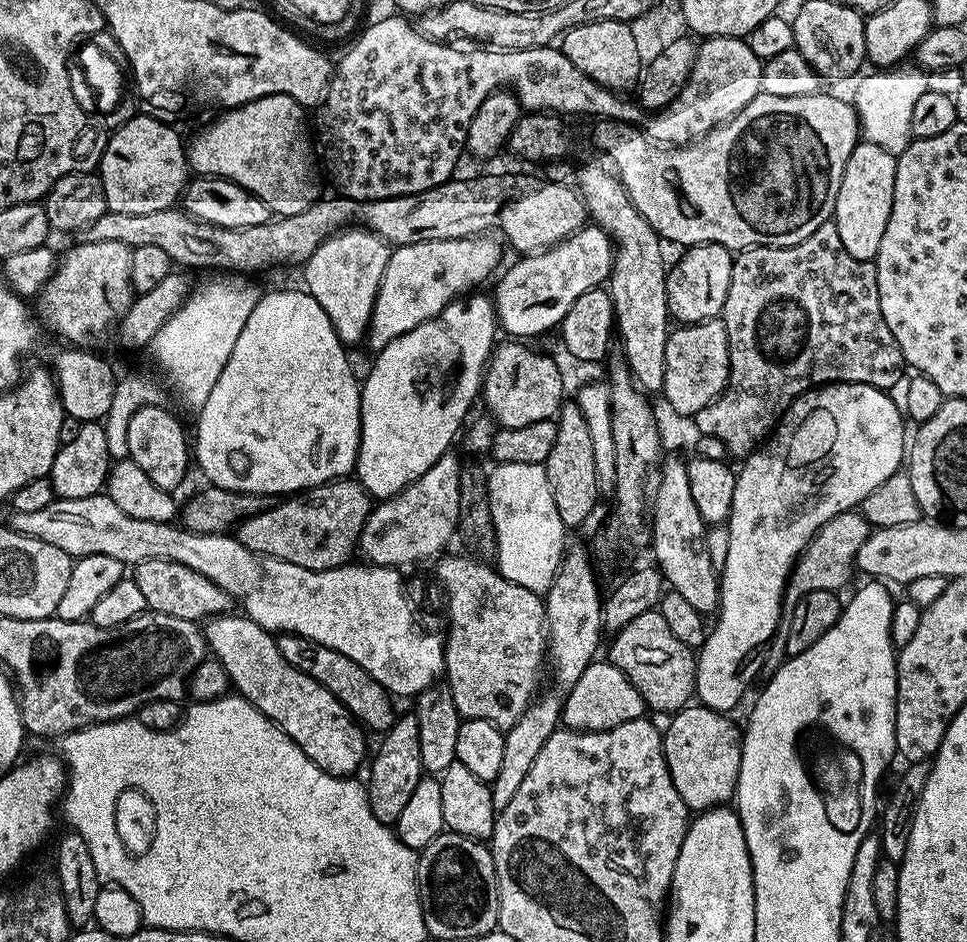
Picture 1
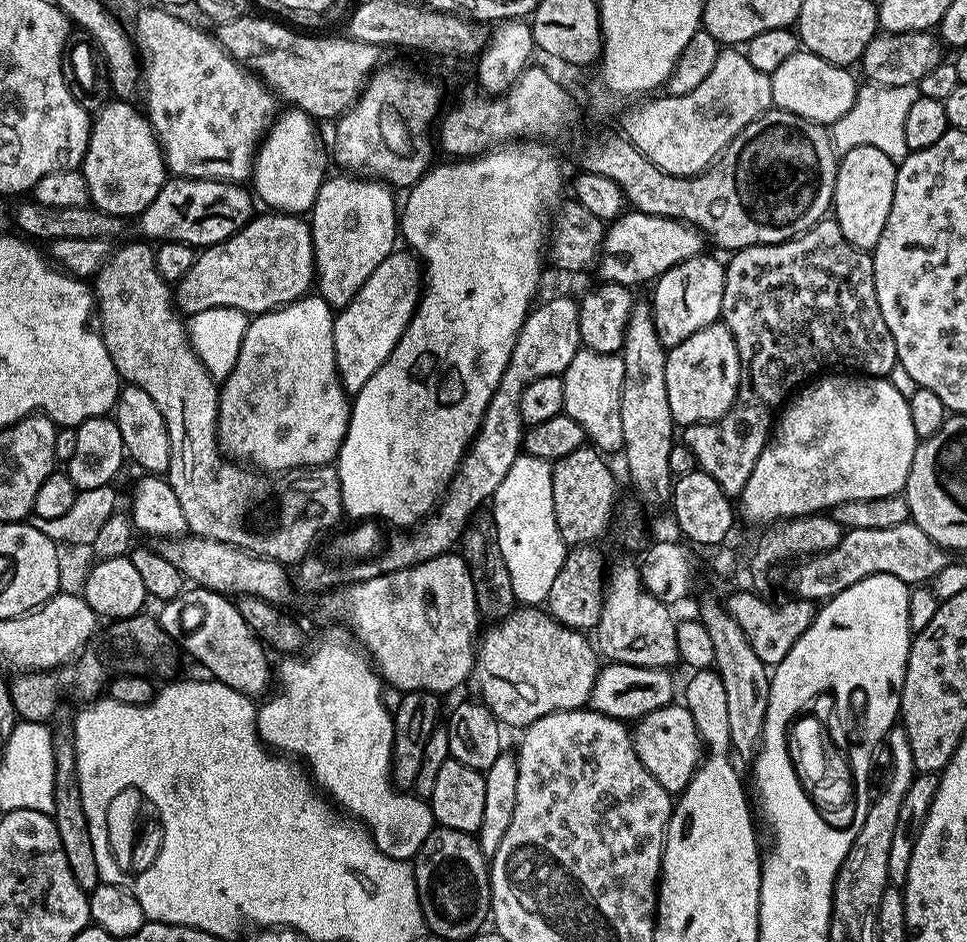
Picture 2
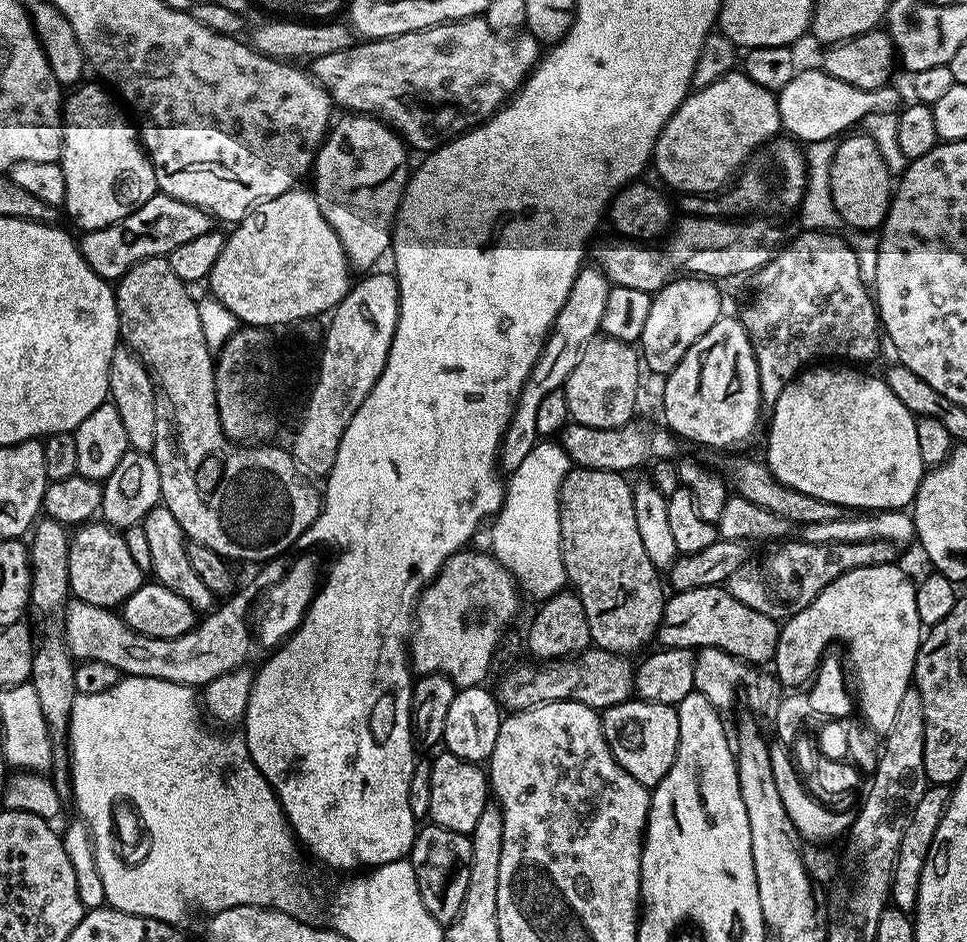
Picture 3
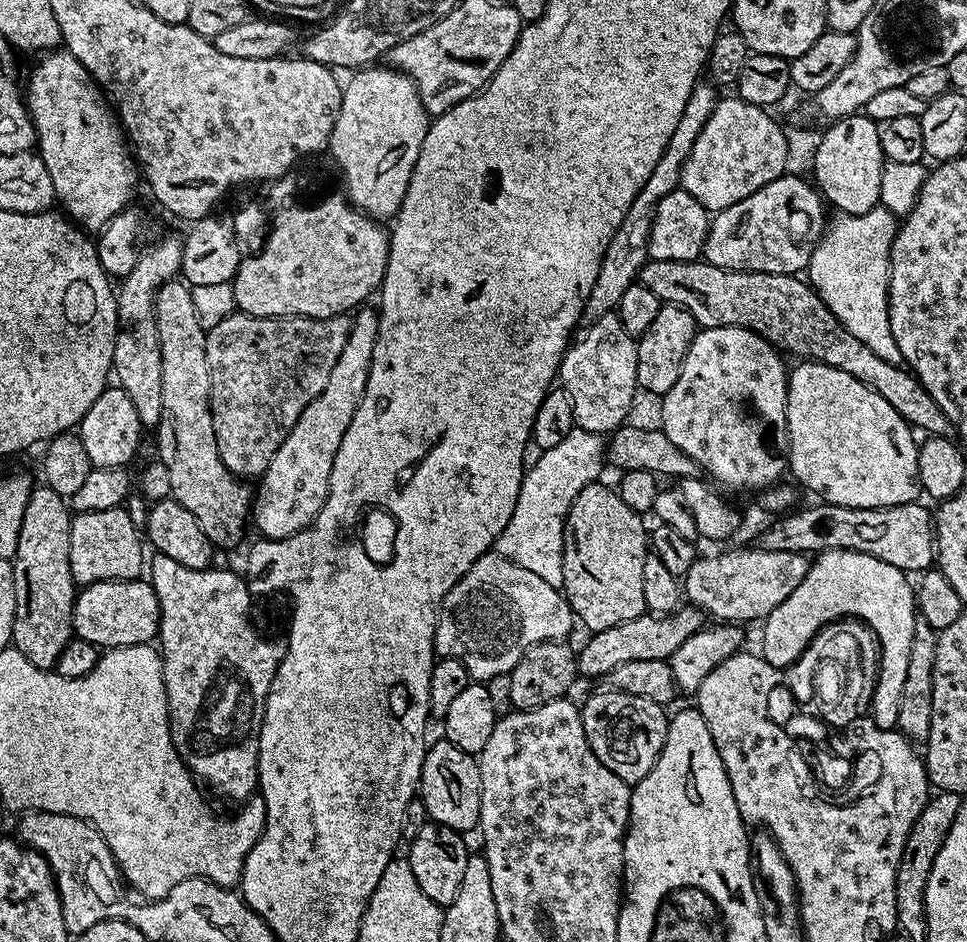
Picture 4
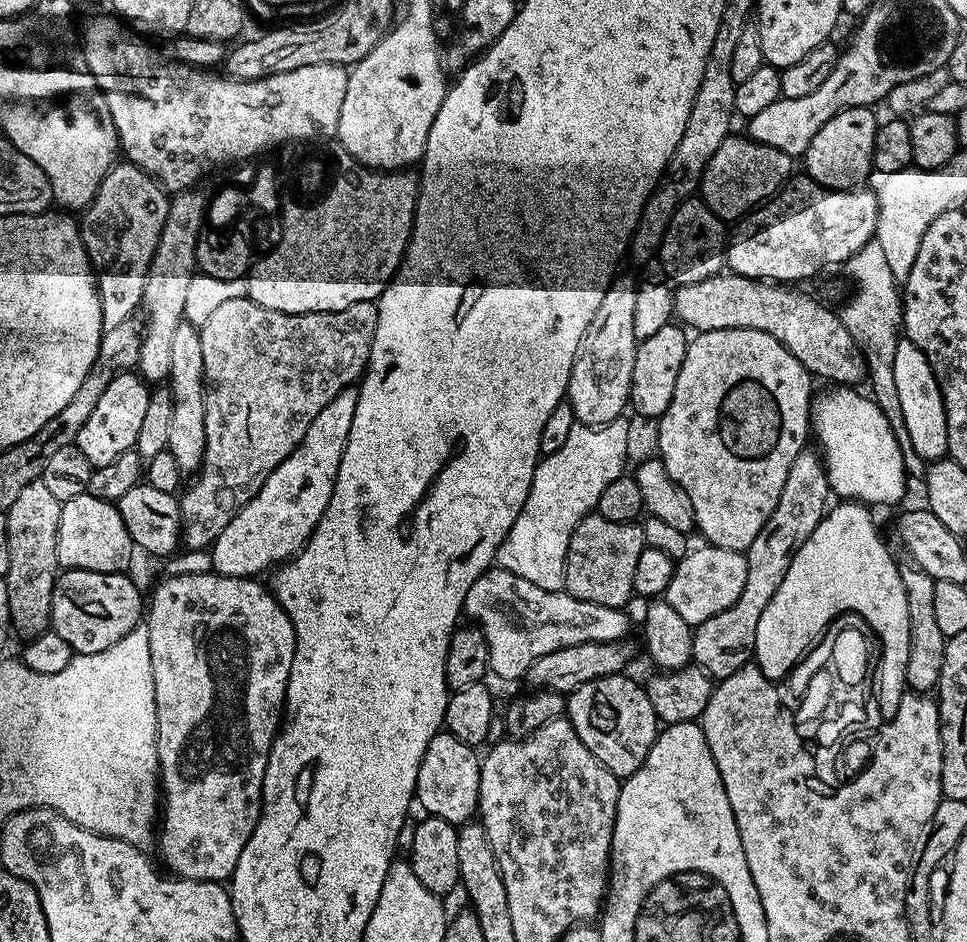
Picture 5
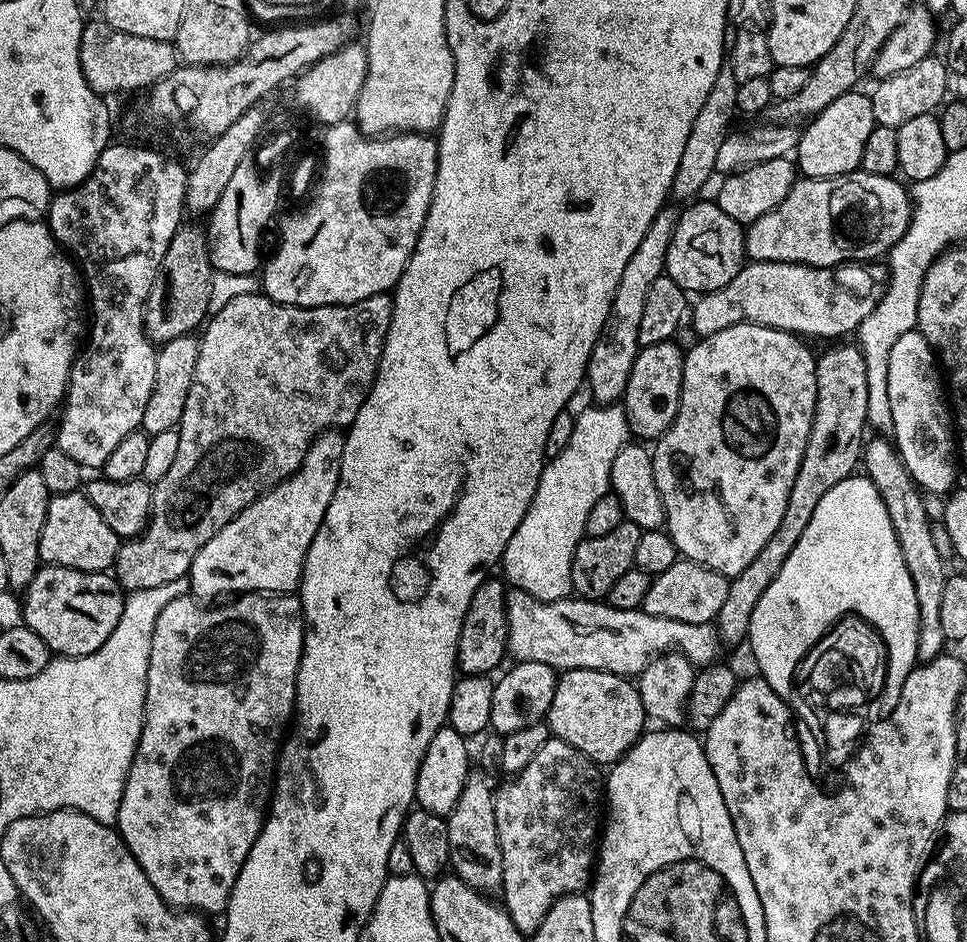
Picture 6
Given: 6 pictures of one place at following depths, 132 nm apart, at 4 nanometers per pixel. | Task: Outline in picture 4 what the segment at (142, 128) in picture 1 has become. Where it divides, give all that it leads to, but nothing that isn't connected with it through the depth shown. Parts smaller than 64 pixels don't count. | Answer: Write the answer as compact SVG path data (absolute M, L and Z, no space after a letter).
M67 50L47 53L44 60L32 72L32 81L26 84L26 103L36 127L36 148L38 155L50 170L50 182L54 182L59 207L81 229L99 230L107 226L123 208L129 207L136 196L138 164L133 149L126 139L126 133L101 87L92 75Z

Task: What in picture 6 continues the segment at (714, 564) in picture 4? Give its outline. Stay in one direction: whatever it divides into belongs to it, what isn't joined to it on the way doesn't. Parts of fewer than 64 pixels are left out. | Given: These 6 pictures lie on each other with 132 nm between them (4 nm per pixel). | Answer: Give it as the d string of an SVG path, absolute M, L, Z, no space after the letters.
M678 558L674 566L670 566L670 570L655 576L650 590L646 590L642 610L651 616L661 616L678 622L706 624L715 621L722 610L722 602L726 602L729 583L729 577L718 574L713 568Z

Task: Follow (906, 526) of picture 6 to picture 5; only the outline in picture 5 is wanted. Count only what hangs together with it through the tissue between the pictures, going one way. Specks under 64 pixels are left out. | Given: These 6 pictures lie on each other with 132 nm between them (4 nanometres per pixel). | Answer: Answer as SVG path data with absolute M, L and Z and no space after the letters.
M904 562L899 565L902 590L906 590L906 614L910 618L910 654L906 654L906 685L913 692L931 693L942 674L946 654L946 638L938 627L934 611L936 581L918 565Z

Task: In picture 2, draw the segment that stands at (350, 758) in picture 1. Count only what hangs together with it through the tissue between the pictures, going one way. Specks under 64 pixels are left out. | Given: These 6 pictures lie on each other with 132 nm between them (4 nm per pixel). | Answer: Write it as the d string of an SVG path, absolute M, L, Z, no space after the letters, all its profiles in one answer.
M192 586L172 600L163 601L159 608L158 619L165 636L172 639L177 649L185 648L211 679L253 698L263 697L269 691L268 683L274 680L274 664L268 661L269 649L246 626L242 614L238 614L235 603L225 593Z

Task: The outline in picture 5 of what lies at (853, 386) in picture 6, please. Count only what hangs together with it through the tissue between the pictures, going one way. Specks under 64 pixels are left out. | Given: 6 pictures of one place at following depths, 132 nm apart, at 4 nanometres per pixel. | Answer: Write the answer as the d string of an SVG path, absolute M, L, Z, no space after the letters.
M805 446L798 458L794 458L790 474L786 474L786 483L778 497L778 506L774 506L774 514L766 518L766 526L762 526L762 530L758 530L758 538L750 542L746 553L746 586L738 602L734 602L734 606L722 610L714 618L706 618L706 622L695 625L692 658L713 681L722 681L734 674L734 670L742 670L742 666L746 666L755 657L756 635L762 610L770 606L770 598L774 598L778 586L782 586L782 578L786 578L786 570L790 570L794 554L798 554L800 547L824 520L830 508L828 496L830 497L828 471L824 468L821 453L815 447Z

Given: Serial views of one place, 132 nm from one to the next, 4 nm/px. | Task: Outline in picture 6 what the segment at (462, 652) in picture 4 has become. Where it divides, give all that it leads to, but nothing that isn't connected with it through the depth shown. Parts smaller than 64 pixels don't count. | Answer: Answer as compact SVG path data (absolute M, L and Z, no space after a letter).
M519 590L508 594L508 650L517 661L546 662L557 670L570 668L603 668L629 678L639 677L648 661L661 652L680 651L694 666L707 666L717 659L722 649L719 632L711 623L691 624L678 622L661 616L651 616L643 610L618 610L607 602L586 600L583 598L565 598L562 600L539 600Z

